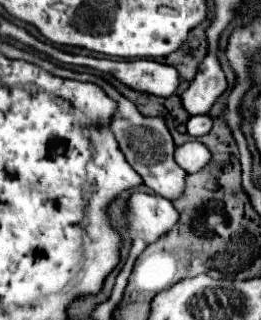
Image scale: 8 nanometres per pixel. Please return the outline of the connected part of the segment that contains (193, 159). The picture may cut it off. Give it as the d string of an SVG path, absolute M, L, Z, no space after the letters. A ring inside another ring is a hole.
M191 141L191 143L185 143L175 149L175 161L187 173L197 173L207 165L207 161L211 161L211 151L207 151L207 147L203 143Z

